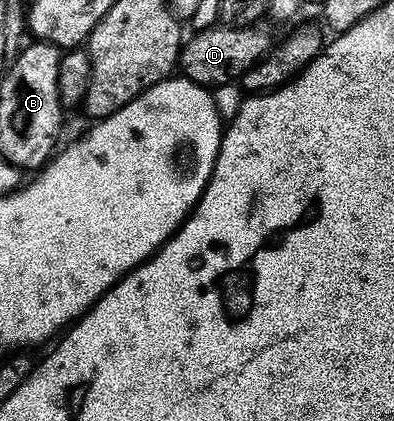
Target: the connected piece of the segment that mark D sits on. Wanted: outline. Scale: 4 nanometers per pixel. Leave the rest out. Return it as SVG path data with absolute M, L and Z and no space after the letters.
M221 23L212 29L199 29L181 46L179 69L190 81L206 87L236 82L246 71L270 52L269 37L261 27L238 28Z

